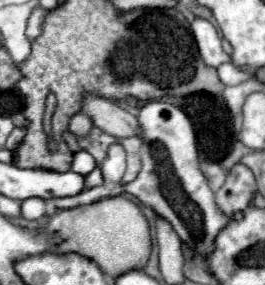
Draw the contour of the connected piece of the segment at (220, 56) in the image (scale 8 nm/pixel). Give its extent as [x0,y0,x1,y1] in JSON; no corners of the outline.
[192,18,230,68]

